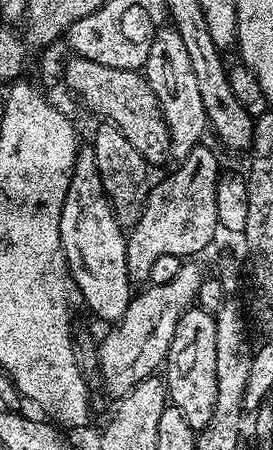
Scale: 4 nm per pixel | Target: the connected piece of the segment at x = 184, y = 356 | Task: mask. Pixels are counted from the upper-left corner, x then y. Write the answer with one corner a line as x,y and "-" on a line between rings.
193,306
177,322
165,361
166,372
170,403
185,414
185,422
197,430
209,426
209,418
213,418
213,408
217,406
217,326
212,313

